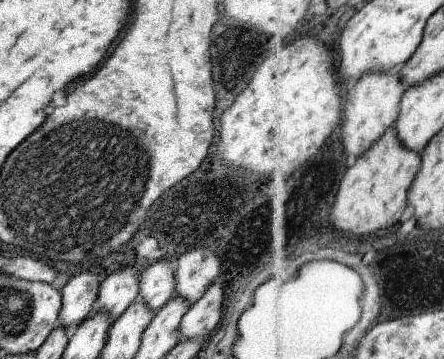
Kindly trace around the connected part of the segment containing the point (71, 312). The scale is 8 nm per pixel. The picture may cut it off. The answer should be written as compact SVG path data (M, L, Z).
M92 269L74 273L60 290L61 308L58 324L72 331L91 314L98 297L97 274Z

